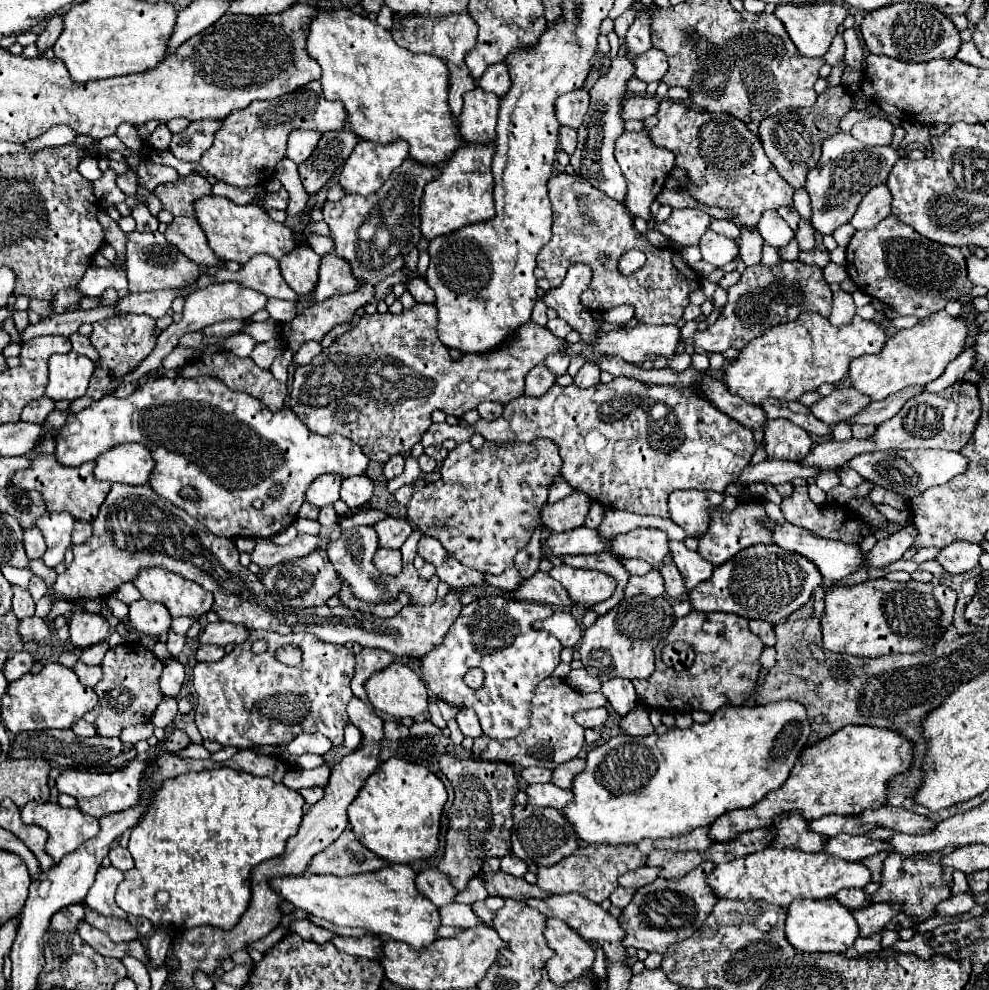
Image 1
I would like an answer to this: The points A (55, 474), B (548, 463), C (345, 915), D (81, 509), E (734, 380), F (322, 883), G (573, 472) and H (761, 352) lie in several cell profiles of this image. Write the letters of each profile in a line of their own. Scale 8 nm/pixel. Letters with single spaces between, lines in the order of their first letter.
A D
B
C F
E H
G

